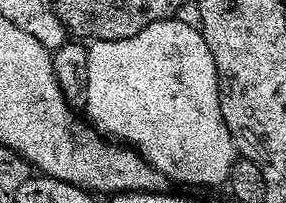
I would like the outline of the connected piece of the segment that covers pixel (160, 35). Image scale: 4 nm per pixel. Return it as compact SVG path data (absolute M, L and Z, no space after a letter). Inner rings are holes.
M176 18L151 22L139 34L131 34L131 38L119 38L118 40L94 40L88 45L87 54L87 82L83 93L83 105L89 115L88 123L96 131L109 138L116 138L126 145L132 146L156 172L165 175L166 181L178 180L181 184L221 184L229 179L229 171L235 159L233 139L223 122L221 103L219 102L219 86L217 85L217 71L215 70L215 58L211 58L211 50L203 38L200 28L187 26L187 22L179 22Z

